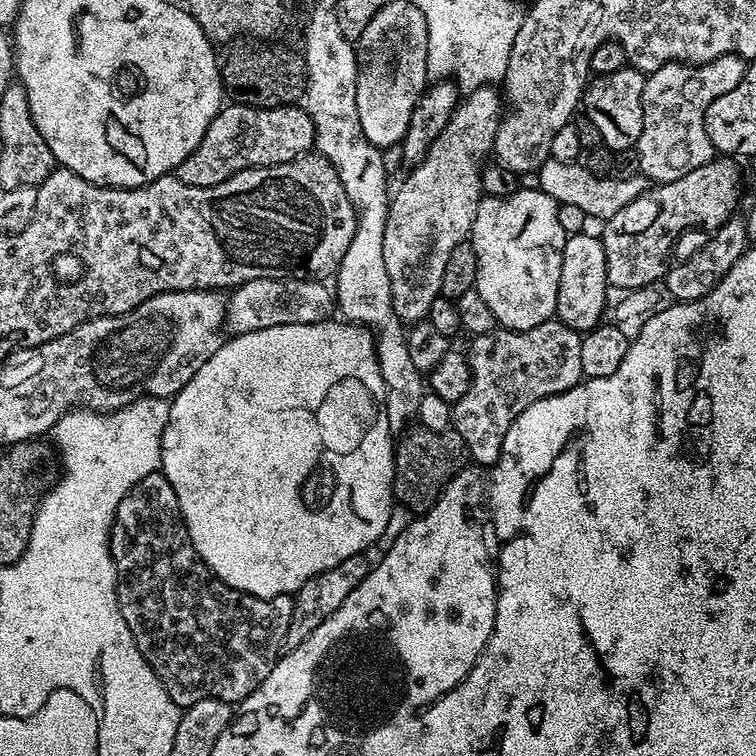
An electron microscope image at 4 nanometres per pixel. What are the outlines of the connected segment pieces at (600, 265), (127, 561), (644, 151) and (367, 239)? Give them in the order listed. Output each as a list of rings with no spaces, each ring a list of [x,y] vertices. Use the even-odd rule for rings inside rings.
[[[587,231],[569,235],[562,250],[562,278],[558,282],[558,302],[555,319],[561,320],[575,332],[591,332],[600,327],[605,319],[607,290],[609,287],[606,274],[606,250],[599,235],[587,236]]]
[[[157,470],[150,473],[146,478],[142,478],[122,498],[122,502],[116,511],[116,520],[112,524],[112,561],[116,567],[116,597],[118,606],[122,610],[122,618],[126,618],[126,626],[130,626],[130,634],[138,646],[138,650],[146,658],[146,662],[158,674],[158,678],[164,683],[164,689],[170,694],[170,698],[175,704],[187,706],[205,700],[205,698],[214,698],[227,704],[236,706],[241,700],[248,697],[254,689],[260,687],[260,683],[270,674],[270,670],[275,666],[277,660],[282,655],[284,648],[284,639],[286,630],[290,626],[292,617],[291,595],[275,596],[267,600],[246,594],[242,590],[232,588],[226,582],[222,582],[204,565],[204,560],[196,552],[191,538],[184,528],[176,528],[176,520],[172,520],[172,499],[175,498],[174,486],[166,479],[163,471]]]
[[[719,56],[707,64],[663,64],[660,69],[647,73],[642,90],[644,125],[634,151],[639,171],[649,181],[667,181],[670,174],[692,172],[713,159],[714,149],[704,129],[706,98],[720,96],[725,88],[738,86],[745,67],[742,56]]]
[[[320,16],[316,24],[306,24],[305,33],[302,55],[304,63],[311,68],[302,104],[314,122],[314,148],[334,166],[350,202],[356,207],[354,238],[350,238],[350,246],[346,246],[346,254],[334,273],[334,304],[338,312],[340,308],[339,315],[345,321],[361,324],[375,333],[377,362],[384,383],[386,418],[393,431],[400,432],[419,417],[416,415],[420,412],[420,406],[425,403],[426,380],[410,360],[410,351],[407,350],[408,332],[395,314],[391,280],[386,272],[384,239],[390,188],[388,192],[388,172],[384,169],[385,153],[375,148],[366,134],[362,134],[362,122],[358,122],[357,49],[353,41],[347,40],[338,24],[328,20],[328,16]]]

